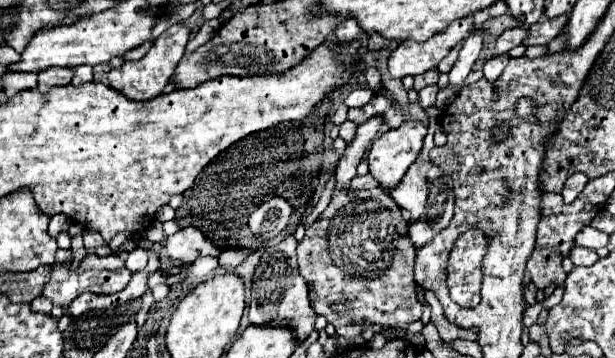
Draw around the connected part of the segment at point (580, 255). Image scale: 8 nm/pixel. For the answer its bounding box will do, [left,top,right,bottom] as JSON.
[570,248,598,266]

